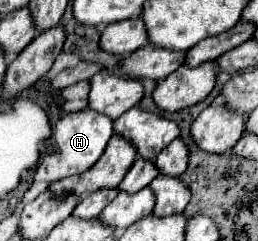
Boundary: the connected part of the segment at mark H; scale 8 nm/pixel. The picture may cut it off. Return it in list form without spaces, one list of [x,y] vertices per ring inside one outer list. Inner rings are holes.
[[[82,110],[82,112],[72,112],[66,114],[58,120],[56,130],[54,130],[54,140],[56,140],[56,152],[44,156],[44,160],[36,168],[36,180],[46,180],[46,182],[56,182],[66,176],[82,174],[88,168],[96,164],[96,160],[102,156],[110,136],[114,134],[112,130],[112,120],[96,110]]]

